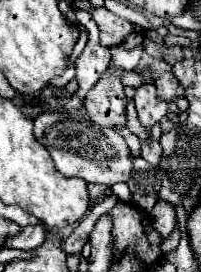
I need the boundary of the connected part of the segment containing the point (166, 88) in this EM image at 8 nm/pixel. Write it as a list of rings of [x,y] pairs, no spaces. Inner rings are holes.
[[[173,73],[161,75],[161,77],[155,81],[155,87],[157,87],[157,95],[159,95],[161,101],[173,101],[175,97],[185,97],[183,85],[177,83],[177,79],[175,79]]]

